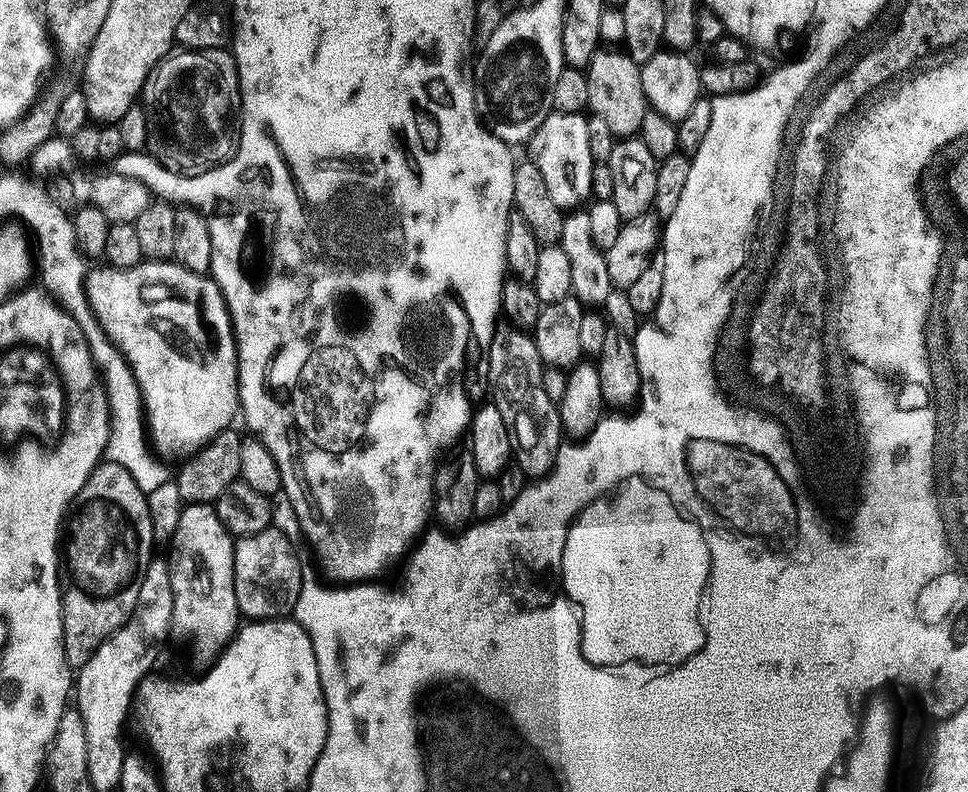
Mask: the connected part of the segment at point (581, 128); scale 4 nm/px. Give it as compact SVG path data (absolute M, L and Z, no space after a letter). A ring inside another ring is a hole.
M553 110L538 126L538 130L530 141L530 159L542 170L542 179L550 189L550 198L558 202L561 210L576 210L581 207L584 199L592 196L592 165L591 138L588 133L587 115L564 113Z

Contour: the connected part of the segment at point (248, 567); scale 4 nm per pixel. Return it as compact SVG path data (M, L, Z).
M269 526L253 536L241 536L235 541L234 594L241 617L249 621L278 620L295 613L300 588L306 576L300 573L300 560L284 532Z

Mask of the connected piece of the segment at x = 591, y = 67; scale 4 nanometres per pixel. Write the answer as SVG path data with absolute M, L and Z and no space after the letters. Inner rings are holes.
M597 50L588 64L586 75L589 84L587 107L591 115L603 118L606 126L610 126L613 137L635 137L642 126L642 118L650 111L648 99L642 90L640 65L635 64L623 50Z

